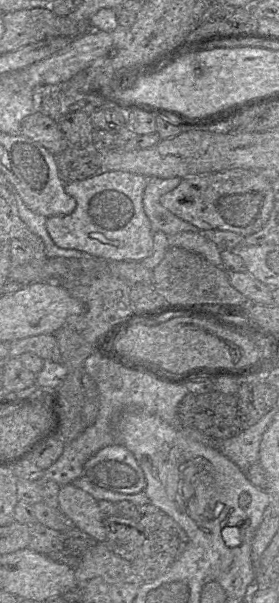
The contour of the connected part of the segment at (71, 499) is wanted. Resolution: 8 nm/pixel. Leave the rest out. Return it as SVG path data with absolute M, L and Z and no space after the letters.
M73 484L61 486L58 494L58 509L75 528L85 532L97 543L107 538L104 517L98 501Z

